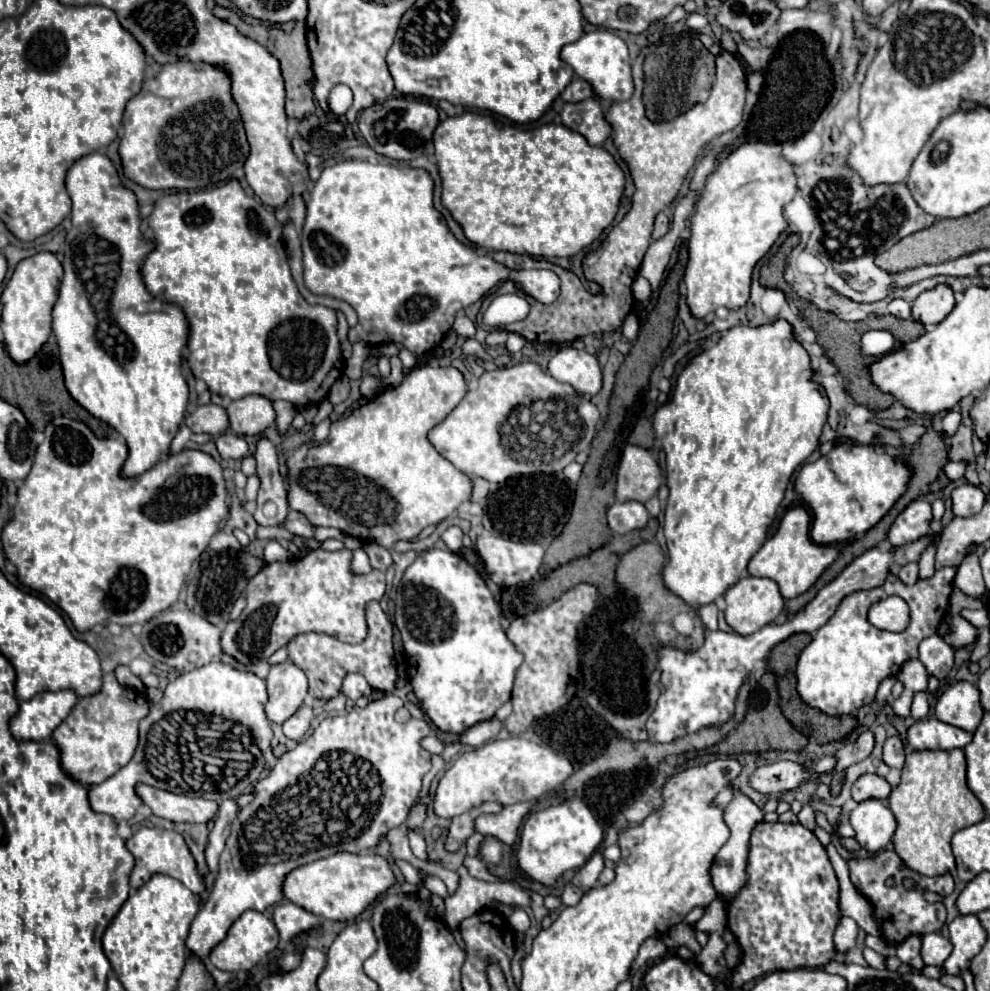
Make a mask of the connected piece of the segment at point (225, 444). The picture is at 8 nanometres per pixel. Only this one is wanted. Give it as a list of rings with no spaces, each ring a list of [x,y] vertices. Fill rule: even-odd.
[[[224,432],[216,438],[216,448],[220,452],[220,456],[224,460],[242,460],[248,454],[248,444],[242,436],[232,434],[232,432]]]

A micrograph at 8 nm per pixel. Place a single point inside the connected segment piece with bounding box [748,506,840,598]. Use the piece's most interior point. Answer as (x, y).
(791, 558)

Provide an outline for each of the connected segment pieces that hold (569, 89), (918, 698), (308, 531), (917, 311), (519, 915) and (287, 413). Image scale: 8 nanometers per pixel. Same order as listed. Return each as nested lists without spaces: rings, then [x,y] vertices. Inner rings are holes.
[[[574,78],[568,86],[566,86],[566,90],[562,92],[562,100],[564,102],[582,102],[582,100],[586,100],[586,98],[592,98],[594,96],[594,90],[592,90],[592,86],[584,80],[584,78]]]
[[[918,692],[914,696],[914,702],[912,702],[912,718],[914,720],[924,720],[928,716],[928,710],[930,710],[930,706],[928,706],[926,692]]]
[[[290,510],[290,512],[288,512],[288,522],[284,522],[284,528],[286,528],[290,534],[302,536],[302,538],[312,538],[312,536],[314,536],[312,524],[304,518],[304,514],[300,514],[300,512],[296,512],[296,510]]]
[[[936,284],[930,290],[924,290],[912,304],[912,318],[924,326],[942,322],[954,308],[956,298],[954,290],[948,284]]]
[[[514,908],[514,912],[512,912],[510,918],[508,918],[508,924],[510,924],[514,930],[526,932],[526,930],[530,928],[530,918],[528,918],[528,914],[526,914],[522,908]]]
[[[274,402],[274,410],[276,410],[276,431],[280,435],[285,435],[291,426],[292,418],[294,418],[296,410],[294,410],[294,406],[292,406],[292,404],[288,404],[288,402]],[[284,406],[290,406],[290,408],[286,410]]]

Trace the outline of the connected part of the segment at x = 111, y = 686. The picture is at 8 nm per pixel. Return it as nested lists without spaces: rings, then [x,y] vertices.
[[[104,674],[100,692],[82,696],[68,718],[52,734],[52,742],[60,748],[64,770],[90,786],[116,774],[134,756],[138,744],[138,724],[146,714],[148,700],[142,692],[120,686],[114,674]]]

